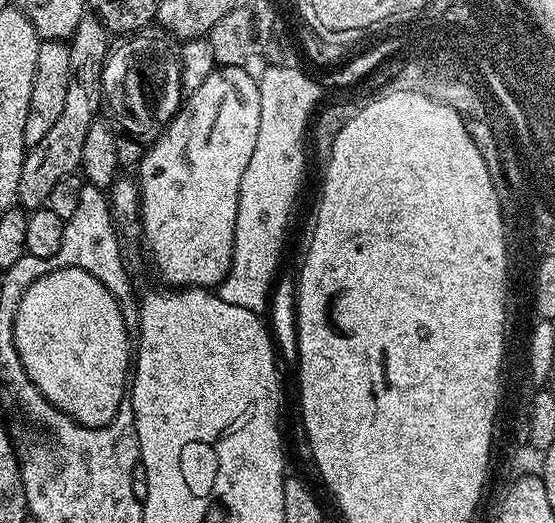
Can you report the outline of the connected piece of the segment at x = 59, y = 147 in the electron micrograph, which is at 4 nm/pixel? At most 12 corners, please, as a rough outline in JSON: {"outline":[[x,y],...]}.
{"outline":[[110,32],[72,33],[70,88],[50,132],[25,153],[18,202],[41,209],[81,169],[104,101]]}

